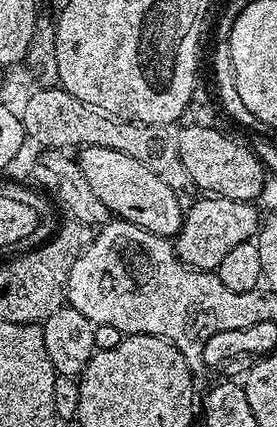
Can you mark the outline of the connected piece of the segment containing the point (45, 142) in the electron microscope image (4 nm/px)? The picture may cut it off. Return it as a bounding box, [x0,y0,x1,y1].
[21,85,190,193]

